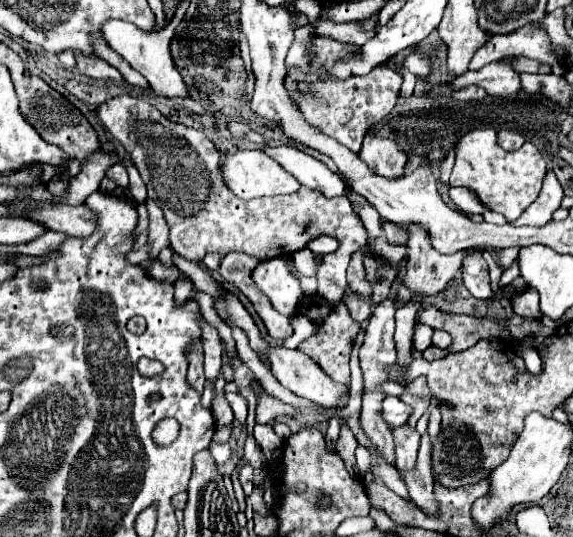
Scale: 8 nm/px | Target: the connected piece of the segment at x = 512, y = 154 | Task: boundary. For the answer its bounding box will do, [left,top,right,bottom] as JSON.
[449,127,546,221]

